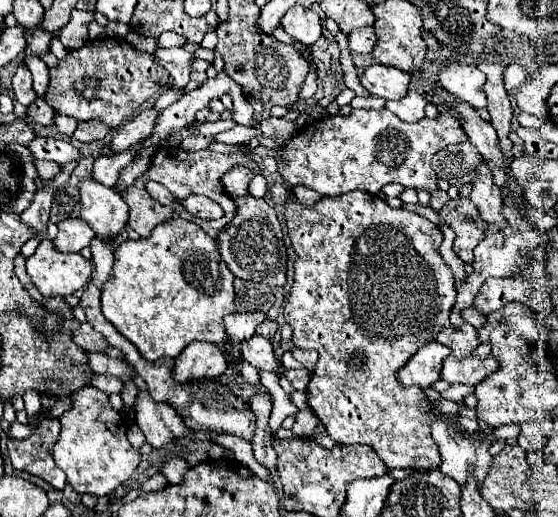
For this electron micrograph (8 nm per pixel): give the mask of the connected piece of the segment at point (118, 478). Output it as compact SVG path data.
M88 386L72 396L72 408L60 416L60 438L52 450L54 462L64 470L76 492L106 496L126 482L140 464L140 452L126 438L126 424L118 410L112 408L108 394Z

